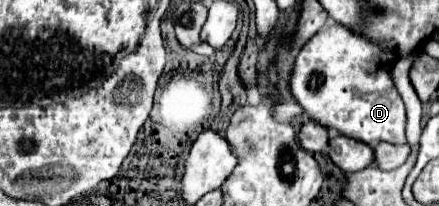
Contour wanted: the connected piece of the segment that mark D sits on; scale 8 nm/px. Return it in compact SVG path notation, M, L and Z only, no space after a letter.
M327 23L299 51L289 89L309 121L363 143L407 143L405 107L389 81L395 53L385 53L377 43L361 39L341 23Z

